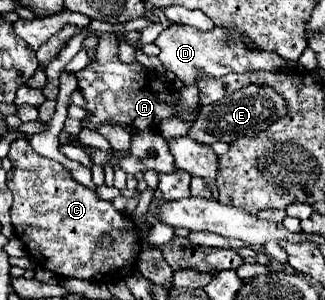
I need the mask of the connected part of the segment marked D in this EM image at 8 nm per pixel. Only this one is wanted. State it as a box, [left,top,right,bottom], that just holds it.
[154,23,286,85]

